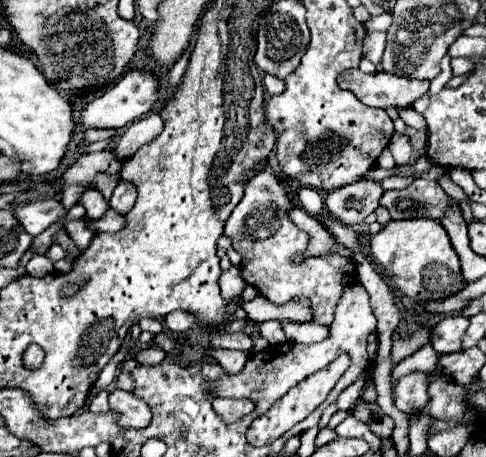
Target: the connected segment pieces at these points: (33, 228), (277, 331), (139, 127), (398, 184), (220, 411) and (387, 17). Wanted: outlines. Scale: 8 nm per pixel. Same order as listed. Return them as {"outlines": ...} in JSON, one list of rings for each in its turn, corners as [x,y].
{"outlines":[[[[43,198],[29,204],[19,204],[13,208],[13,212],[15,212],[15,218],[23,224],[23,228],[31,236],[37,236],[43,230],[47,230],[53,222],[57,222],[63,216],[65,208],[55,198]]],[[[265,320],[265,322],[261,322],[259,324],[259,334],[263,338],[267,338],[271,346],[279,346],[279,344],[285,344],[287,342],[285,340],[285,332],[283,332],[283,326],[277,320]]],[[[147,114],[147,118],[135,120],[115,142],[113,154],[119,156],[121,160],[133,156],[143,144],[151,142],[159,132],[163,130],[163,120],[159,114]]],[[[391,176],[391,178],[385,178],[383,182],[381,182],[381,186],[383,186],[383,190],[399,190],[399,188],[405,188],[409,182],[411,182],[413,178],[401,178],[401,176]]],[[[217,396],[212,402],[214,411],[225,420],[225,422],[237,422],[245,414],[249,414],[255,408],[255,402],[248,398],[232,399]]],[[[384,12],[381,15],[370,17],[365,23],[365,27],[368,33],[374,31],[387,31],[392,25],[392,15],[390,12]]]]}

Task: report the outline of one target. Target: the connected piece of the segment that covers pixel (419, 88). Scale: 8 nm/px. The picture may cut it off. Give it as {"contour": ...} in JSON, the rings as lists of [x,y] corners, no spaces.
{"contour":[[[359,68],[339,76],[339,88],[351,90],[361,102],[373,108],[409,108],[429,90],[429,80],[413,80],[387,72],[363,74]]]}

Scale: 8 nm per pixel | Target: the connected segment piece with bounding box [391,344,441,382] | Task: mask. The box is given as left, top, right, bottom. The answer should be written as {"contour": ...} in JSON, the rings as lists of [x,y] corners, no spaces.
{"contour":[[[425,344],[421,350],[417,350],[413,356],[409,356],[407,360],[399,362],[393,368],[391,382],[397,382],[401,376],[417,372],[417,370],[421,370],[421,372],[435,372],[439,358],[441,358],[441,354],[435,352],[435,348],[431,344]]]}

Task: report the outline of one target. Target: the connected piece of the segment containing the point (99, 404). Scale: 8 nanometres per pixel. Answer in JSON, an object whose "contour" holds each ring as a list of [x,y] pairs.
{"contour":[[[107,391],[100,392],[91,400],[89,410],[95,413],[108,412],[110,409],[108,395]]]}

